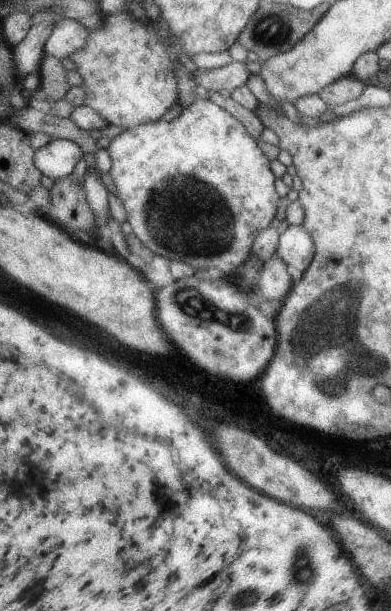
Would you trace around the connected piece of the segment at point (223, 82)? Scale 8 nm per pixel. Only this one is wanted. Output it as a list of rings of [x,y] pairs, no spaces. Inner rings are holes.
[[[235,61],[220,69],[199,68],[193,78],[198,85],[207,87],[210,91],[228,90],[232,93],[237,87],[245,86],[251,78],[251,73],[253,73],[249,68],[251,62],[246,61]]]

